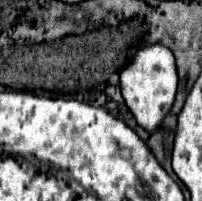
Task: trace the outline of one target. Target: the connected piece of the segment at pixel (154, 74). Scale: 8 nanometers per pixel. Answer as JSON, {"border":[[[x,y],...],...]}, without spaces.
{"border":[[[148,44],[138,48],[134,58],[122,68],[120,72],[120,90],[126,106],[134,114],[136,122],[146,128],[148,132],[158,130],[164,114],[170,110],[174,96],[178,88],[178,74],[176,74],[176,64],[170,48],[162,44]]]}

